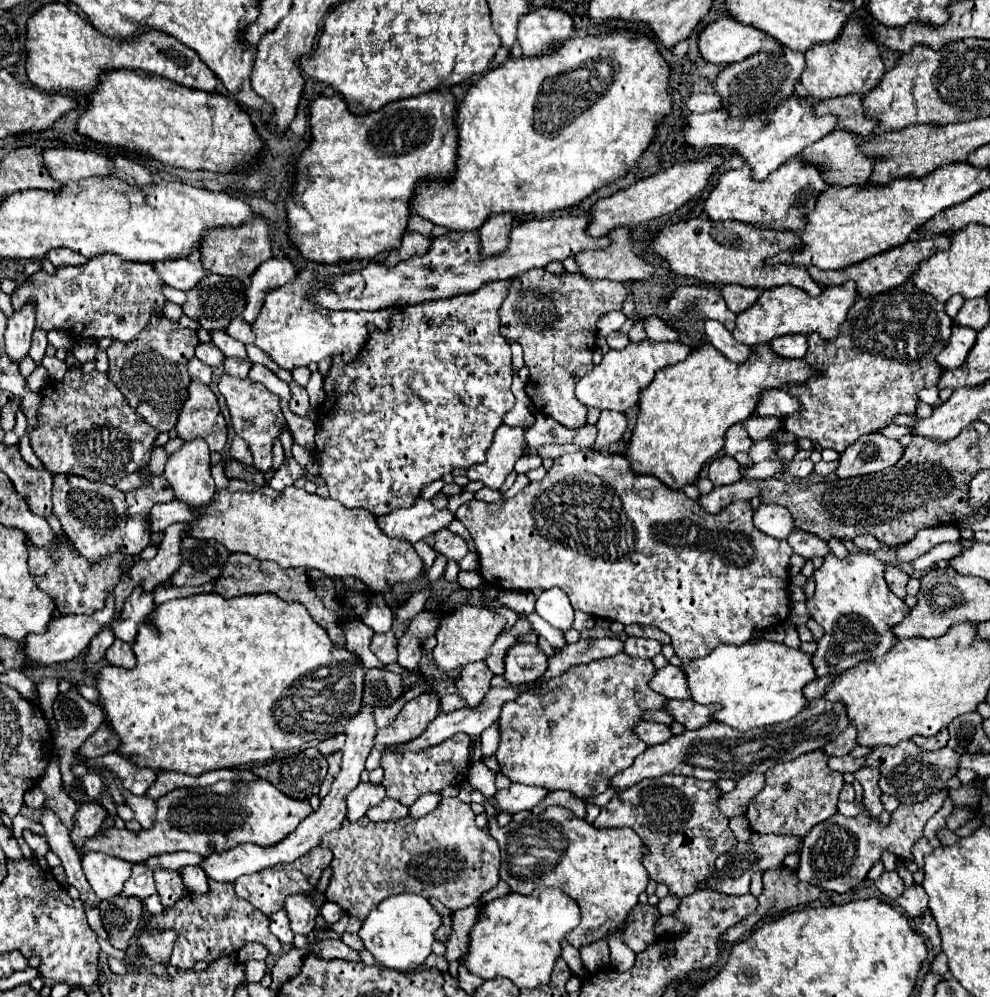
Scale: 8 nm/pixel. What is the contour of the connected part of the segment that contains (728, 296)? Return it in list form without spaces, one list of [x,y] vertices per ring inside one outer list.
[[[728,284],[728,286],[722,286],[722,294],[724,294],[724,300],[726,300],[728,308],[734,314],[740,314],[740,312],[748,310],[758,300],[760,290],[744,288],[744,286],[736,286],[736,284]]]

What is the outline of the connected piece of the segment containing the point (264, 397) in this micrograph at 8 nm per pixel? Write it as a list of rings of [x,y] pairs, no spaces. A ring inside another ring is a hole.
[[[222,374],[220,382],[218,382],[218,390],[226,398],[226,404],[228,404],[230,416],[232,416],[232,424],[234,424],[234,432],[248,442],[248,446],[254,454],[256,470],[260,470],[260,472],[270,470],[272,442],[278,438],[280,430],[286,426],[286,420],[284,420],[282,410],[280,410],[278,396],[274,396],[262,384],[252,382],[250,378],[232,378],[228,374]]]

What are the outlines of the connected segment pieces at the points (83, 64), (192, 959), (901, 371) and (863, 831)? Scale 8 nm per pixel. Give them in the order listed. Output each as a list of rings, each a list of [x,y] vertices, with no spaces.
[[[44,4],[28,20],[26,74],[34,86],[42,90],[66,88],[78,94],[90,94],[98,84],[102,72],[118,68],[140,68],[182,86],[192,86],[204,92],[216,92],[216,76],[198,58],[198,54],[160,30],[146,30],[144,34],[128,40],[108,38],[96,28],[92,28],[88,22],[84,22],[84,18],[72,12],[66,4]]]
[[[210,880],[208,894],[188,894],[174,908],[168,908],[156,916],[150,914],[146,922],[148,928],[158,928],[158,930],[172,928],[178,932],[178,940],[174,944],[170,964],[180,970],[190,970],[198,960],[212,962],[222,956],[230,956],[232,952],[238,952],[248,942],[260,942],[270,950],[270,954],[278,954],[282,944],[270,932],[268,924],[270,922],[264,914],[260,914],[242,898],[236,898],[232,884],[212,882],[212,880]]]
[[[912,282],[876,294],[872,298],[858,298],[848,310],[836,340],[820,340],[818,334],[808,336],[808,350],[804,360],[818,376],[812,376],[810,382],[788,386],[788,392],[800,402],[800,410],[786,416],[786,430],[796,438],[808,438],[812,442],[818,442],[822,448],[832,448],[842,454],[846,446],[856,442],[862,434],[884,428],[892,422],[894,416],[914,414],[918,392],[936,384],[942,376],[942,370],[936,364],[936,356],[948,344],[950,334],[952,320],[944,312],[944,304],[936,302],[930,294],[914,288]]]
[[[948,788],[938,790],[936,794],[928,796],[924,802],[900,806],[892,813],[891,821],[886,826],[878,818],[872,818],[866,810],[854,818],[844,818],[840,814],[816,824],[810,834],[802,840],[800,848],[800,864],[798,864],[798,878],[804,882],[812,882],[822,890],[834,892],[848,892],[856,888],[868,874],[868,870],[880,860],[882,852],[889,851],[905,861],[913,861],[912,844],[922,838],[922,828],[928,818],[934,816],[940,808],[944,798],[948,796]]]

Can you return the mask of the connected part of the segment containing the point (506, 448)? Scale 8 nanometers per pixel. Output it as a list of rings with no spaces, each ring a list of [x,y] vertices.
[[[502,424],[494,434],[494,442],[486,452],[486,460],[466,470],[468,480],[480,480],[488,488],[498,490],[504,484],[506,476],[512,472],[514,462],[522,456],[522,448],[524,430]]]

